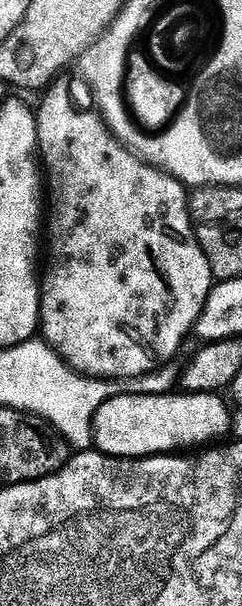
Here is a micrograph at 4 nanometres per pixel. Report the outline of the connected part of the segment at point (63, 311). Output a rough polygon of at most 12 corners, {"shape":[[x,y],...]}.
{"shape":[[54,83],[41,338],[141,378],[211,295],[189,190]]}

